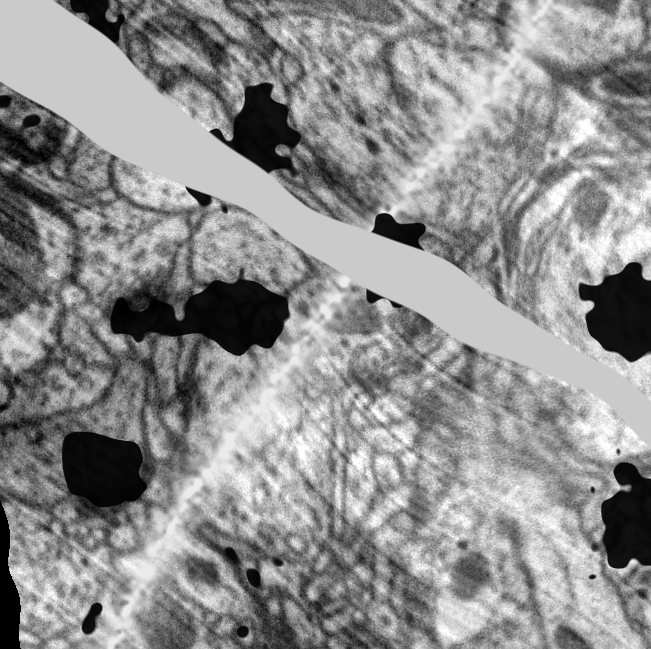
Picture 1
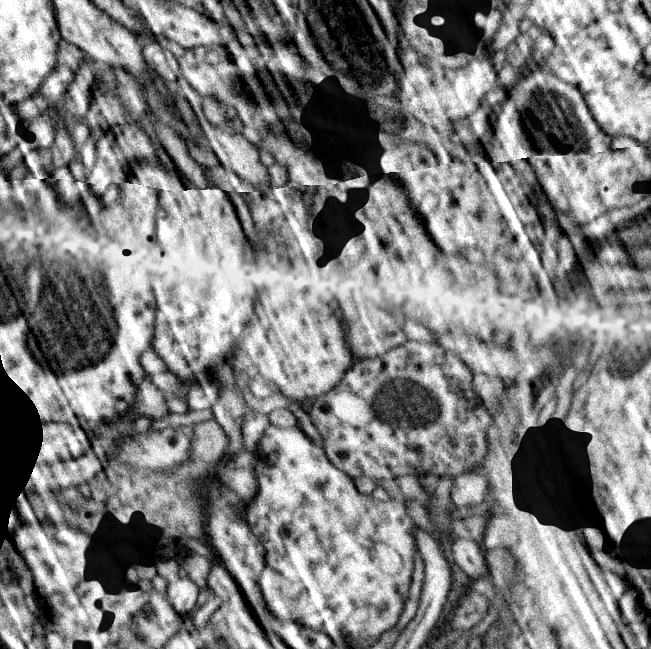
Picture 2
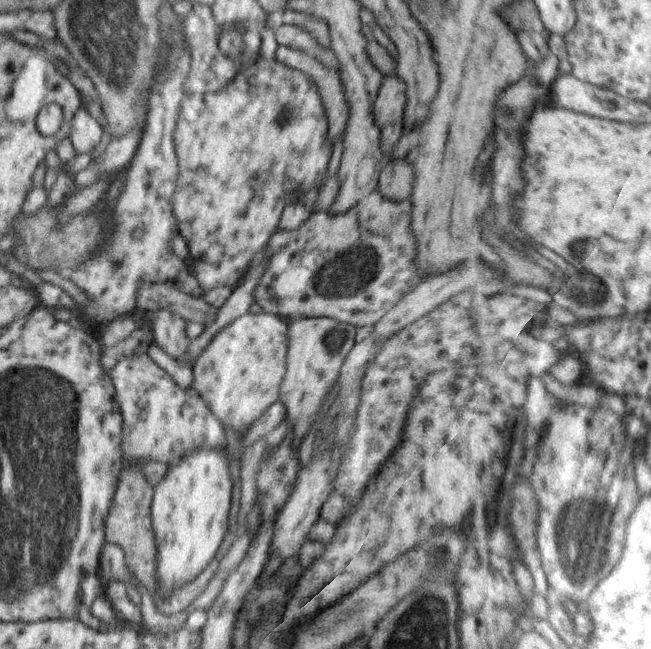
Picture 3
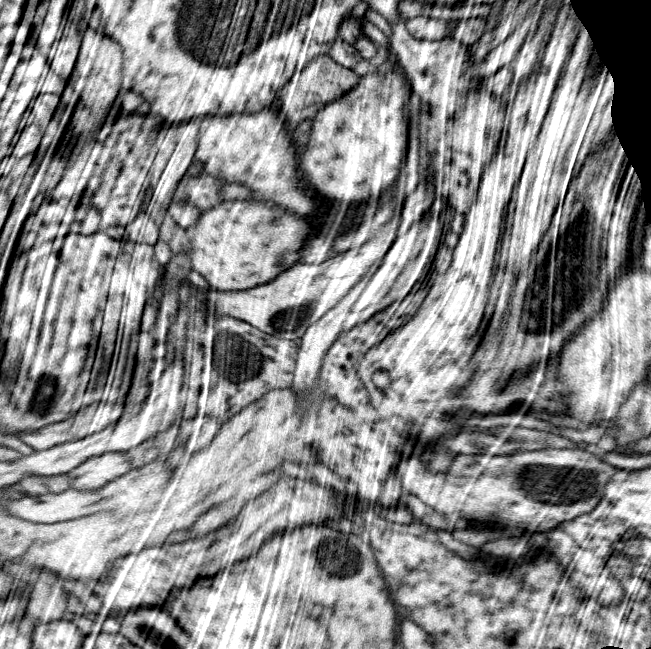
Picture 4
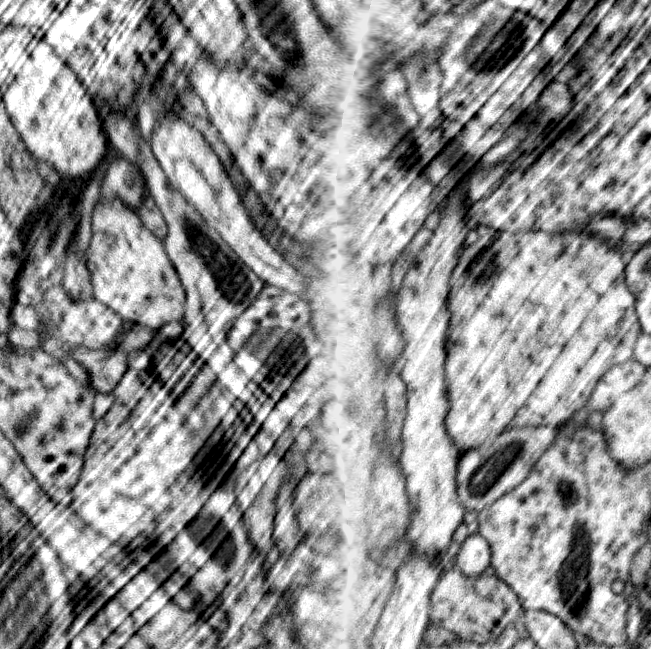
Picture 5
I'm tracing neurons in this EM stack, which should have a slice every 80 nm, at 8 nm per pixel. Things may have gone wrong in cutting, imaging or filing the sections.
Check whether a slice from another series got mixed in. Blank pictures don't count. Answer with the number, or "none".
none

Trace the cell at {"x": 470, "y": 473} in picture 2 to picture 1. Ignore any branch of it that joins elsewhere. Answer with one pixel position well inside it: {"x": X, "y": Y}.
{"x": 387, "y": 407}

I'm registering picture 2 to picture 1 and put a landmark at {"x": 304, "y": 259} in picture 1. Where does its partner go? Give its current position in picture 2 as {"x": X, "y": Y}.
{"x": 354, "y": 342}

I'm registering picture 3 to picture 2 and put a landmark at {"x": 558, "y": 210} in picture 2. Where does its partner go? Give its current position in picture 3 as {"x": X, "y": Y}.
{"x": 546, "y": 429}

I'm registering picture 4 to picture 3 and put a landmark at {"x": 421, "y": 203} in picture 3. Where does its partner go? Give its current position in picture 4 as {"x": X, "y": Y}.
{"x": 225, "y": 434}

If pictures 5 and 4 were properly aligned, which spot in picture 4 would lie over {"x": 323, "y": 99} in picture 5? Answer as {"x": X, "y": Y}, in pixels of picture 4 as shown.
{"x": 472, "y": 369}

